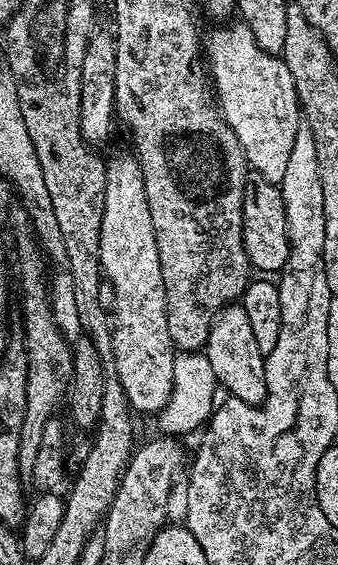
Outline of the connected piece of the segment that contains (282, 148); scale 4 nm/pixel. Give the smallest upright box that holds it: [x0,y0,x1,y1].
[209,22,303,185]

